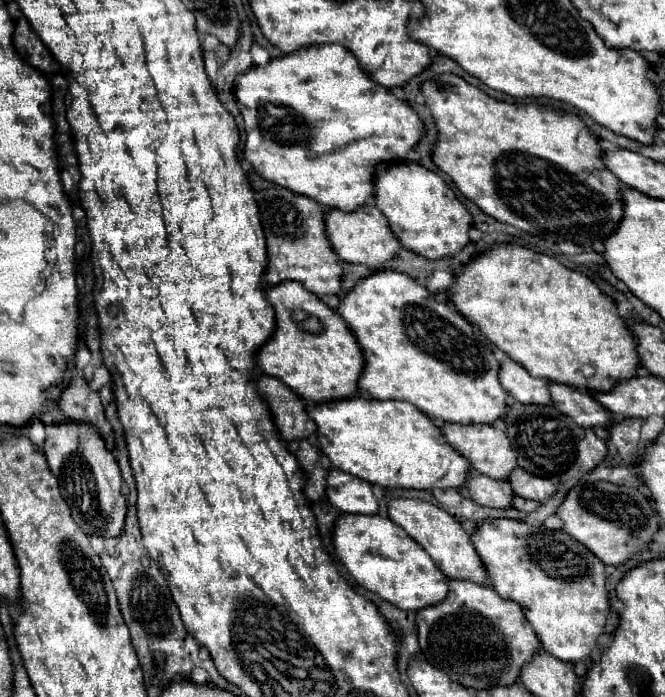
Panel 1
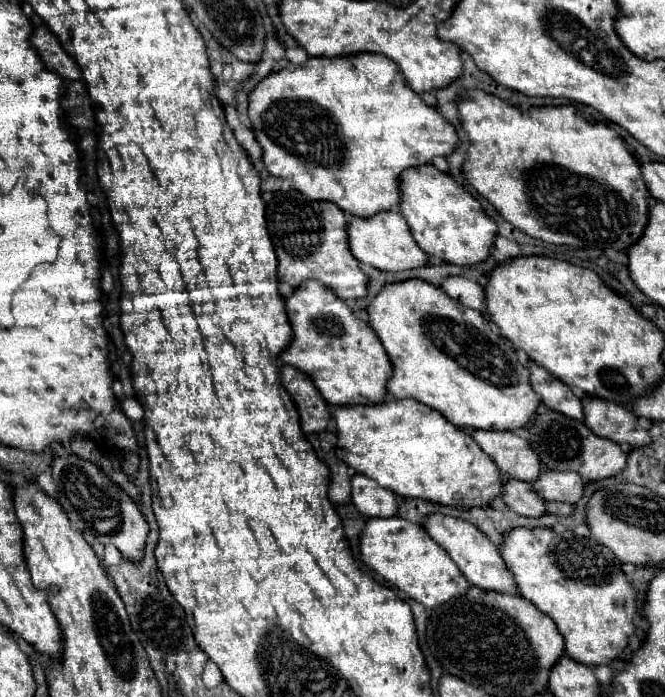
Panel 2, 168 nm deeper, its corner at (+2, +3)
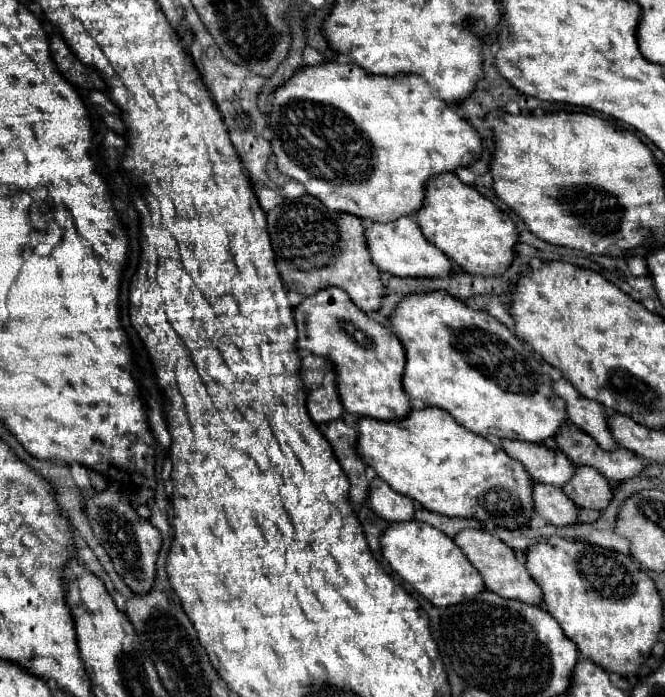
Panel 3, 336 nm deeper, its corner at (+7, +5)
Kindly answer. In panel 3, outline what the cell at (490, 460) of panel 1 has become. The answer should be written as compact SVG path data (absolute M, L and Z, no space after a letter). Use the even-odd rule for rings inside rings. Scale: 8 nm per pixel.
M503 441L503 449L517 461L525 465L531 479L545 485L557 485L563 487L571 481L575 473L575 465L571 459L567 459L565 453L559 449L551 449L547 445L533 445L525 441Z

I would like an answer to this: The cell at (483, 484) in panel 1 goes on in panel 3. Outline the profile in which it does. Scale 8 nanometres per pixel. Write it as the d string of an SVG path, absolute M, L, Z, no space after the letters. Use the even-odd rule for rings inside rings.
M535 483L537 513L553 525L577 525L579 507L561 491L561 487Z

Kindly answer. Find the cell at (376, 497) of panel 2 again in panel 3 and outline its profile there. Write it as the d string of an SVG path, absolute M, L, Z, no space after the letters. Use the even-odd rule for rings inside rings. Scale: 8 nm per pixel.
M375 477L371 483L371 493L369 493L369 505L373 511L387 519L389 523L399 523L399 521L411 521L415 515L415 501L393 491L383 479Z

